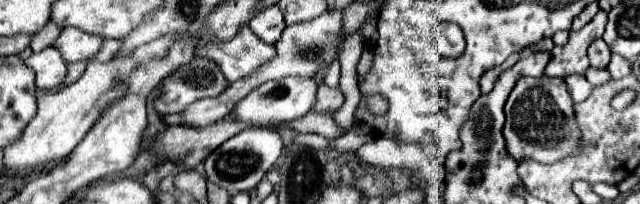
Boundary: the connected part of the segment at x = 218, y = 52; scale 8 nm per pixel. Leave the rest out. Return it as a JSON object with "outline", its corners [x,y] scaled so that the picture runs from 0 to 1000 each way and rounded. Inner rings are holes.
{"outline":[[[378,123],[359,201],[325,201],[306,240],[306,270],[334,299],[359,407],[388,377],[400,328],[425,289],[428,260],[428,221],[403,191],[388,123]]]}

